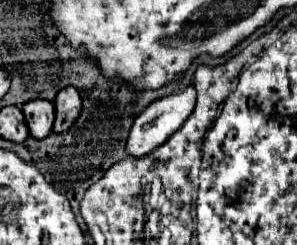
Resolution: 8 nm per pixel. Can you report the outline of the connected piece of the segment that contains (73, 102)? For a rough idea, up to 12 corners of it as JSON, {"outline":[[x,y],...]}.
{"outline":[[76,88],[58,92],[52,132],[66,132],[82,110]]}

